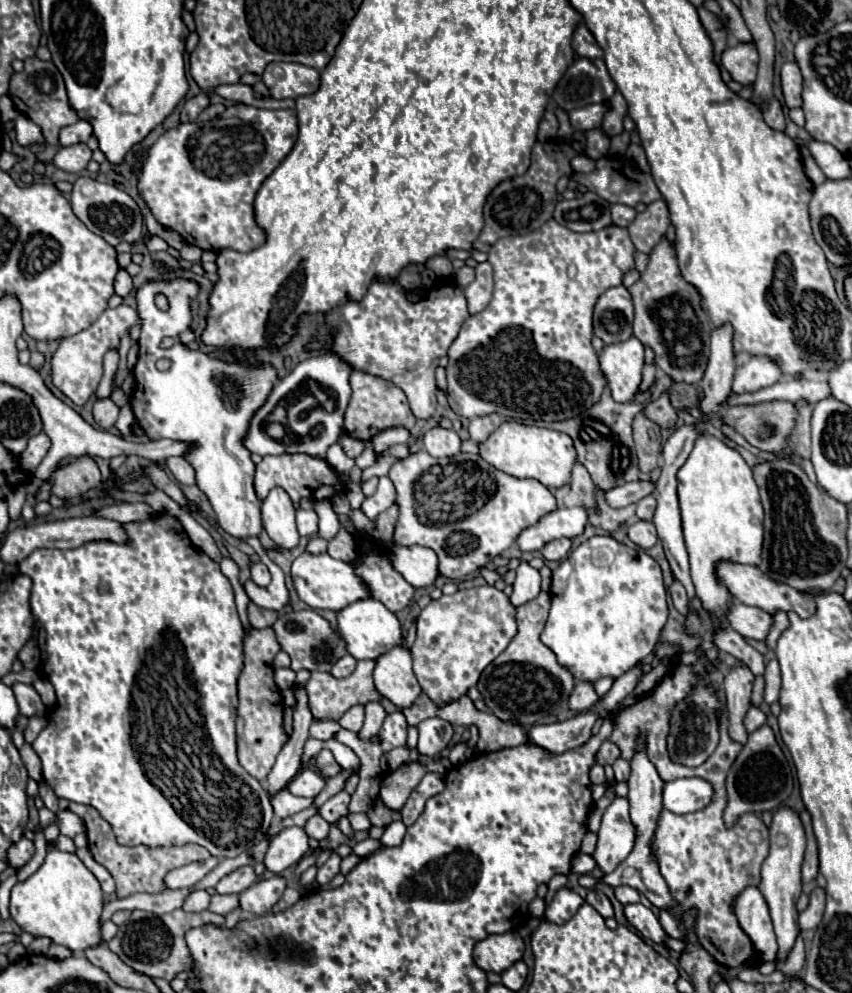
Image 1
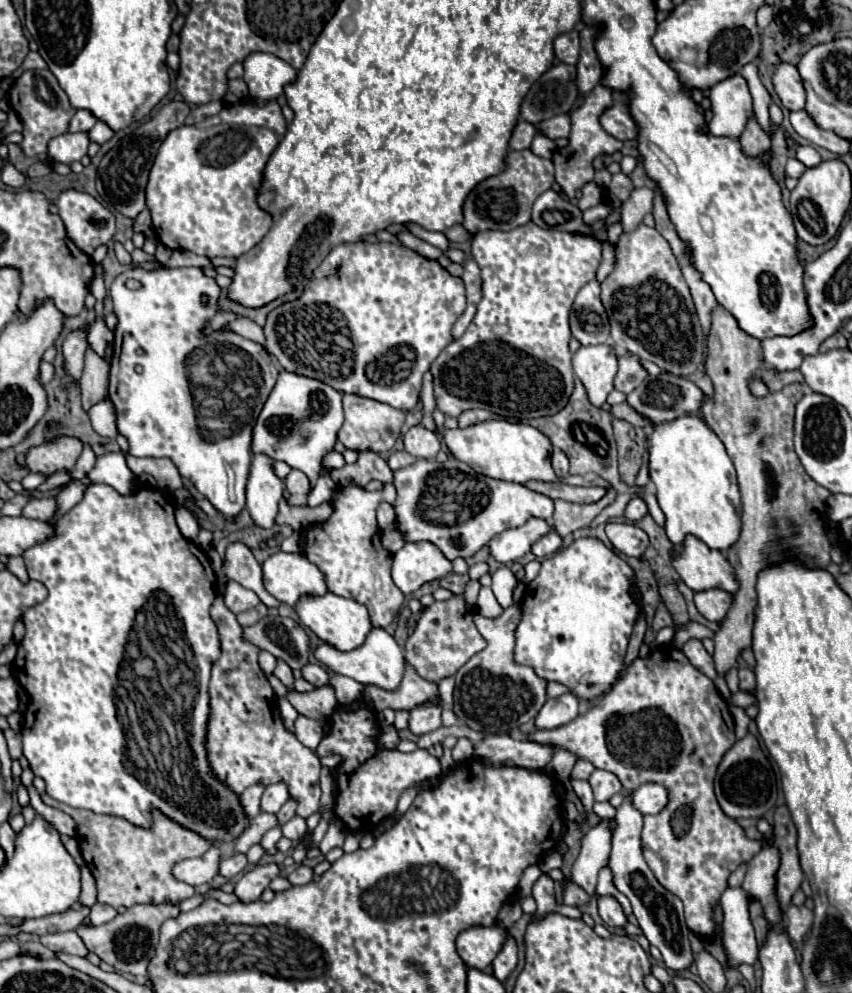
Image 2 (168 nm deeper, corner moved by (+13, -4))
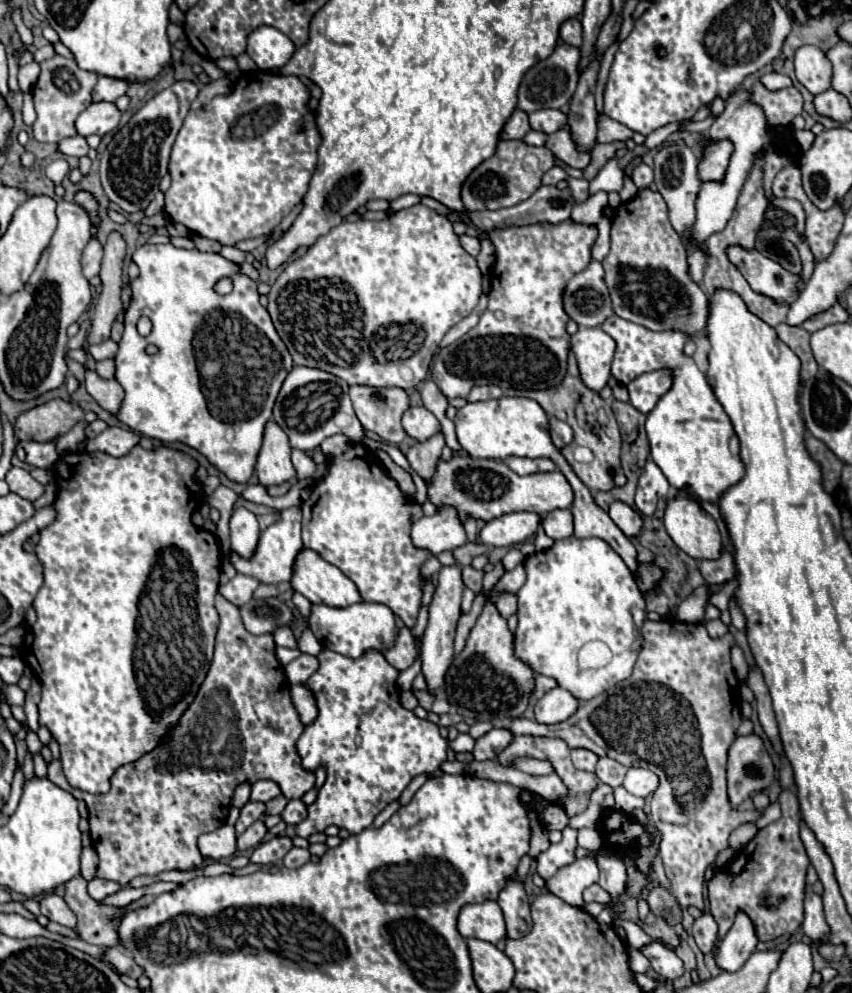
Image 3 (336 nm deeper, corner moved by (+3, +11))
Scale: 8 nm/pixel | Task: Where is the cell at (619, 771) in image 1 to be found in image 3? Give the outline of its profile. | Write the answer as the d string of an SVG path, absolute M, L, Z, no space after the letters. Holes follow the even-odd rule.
M602 757L598 761L598 765L596 765L596 777L602 783L610 785L612 789L616 789L616 787L620 787L624 783L624 773L626 771L628 771L628 767L624 767L622 763L618 763L618 761L610 759L610 757Z

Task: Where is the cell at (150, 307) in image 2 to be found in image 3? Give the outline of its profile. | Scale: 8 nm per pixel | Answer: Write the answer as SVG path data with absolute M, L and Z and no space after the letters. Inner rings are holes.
M174 245L138 247L132 255L132 261L138 265L140 275L130 281L132 301L126 311L124 335L118 343L120 349L114 357L116 381L126 391L126 397L118 411L118 419L124 425L128 425L132 431L138 431L144 437L154 437L154 439L160 439L162 443L180 441L200 451L230 481L248 483L254 473L256 457L262 445L264 425L272 417L272 407L274 407L282 381L294 367L292 357L286 345L282 343L282 339L278 337L268 311L258 301L256 281L252 281L246 275L240 275L238 265L224 259L218 253L186 251ZM220 277L232 279L234 283L232 293L228 295L214 293L214 283ZM218 309L224 309L224 313L236 315L240 321L224 321L224 317L208 317L208 321L204 321L208 313ZM142 315L146 315L152 321L152 333L148 337L140 337L140 333L136 331L136 321ZM150 343L158 347L156 355L146 353L146 345Z

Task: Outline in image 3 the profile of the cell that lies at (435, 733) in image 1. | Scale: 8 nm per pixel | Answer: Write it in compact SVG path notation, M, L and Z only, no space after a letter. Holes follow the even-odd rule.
M442 567L440 575L438 575L438 585L436 585L436 593L434 599L430 603L430 619L428 619L428 627L424 631L422 637L422 645L420 645L420 659L422 659L422 675L428 683L428 691L432 695L438 695L444 689L444 673L448 671L448 665L452 663L452 645L454 645L454 633L456 633L456 623L462 615L460 611L460 597L462 597L462 577L460 577L460 567Z

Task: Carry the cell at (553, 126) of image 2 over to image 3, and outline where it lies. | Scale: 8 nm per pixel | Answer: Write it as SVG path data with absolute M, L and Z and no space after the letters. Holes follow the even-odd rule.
M540 109L530 115L530 125L532 129L544 131L550 135L560 131L564 125L568 125L568 115L562 113L560 109Z

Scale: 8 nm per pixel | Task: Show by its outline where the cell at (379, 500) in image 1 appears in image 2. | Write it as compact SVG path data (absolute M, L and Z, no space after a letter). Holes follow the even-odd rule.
M342 486L332 498L334 512L328 520L308 526L302 534L306 540L304 556L318 566L326 578L330 592L352 598L368 608L370 622L376 628L388 626L404 604L404 594L396 588L390 576L392 556L382 546L380 526L376 520L376 508L382 502L382 492L368 492L360 486Z

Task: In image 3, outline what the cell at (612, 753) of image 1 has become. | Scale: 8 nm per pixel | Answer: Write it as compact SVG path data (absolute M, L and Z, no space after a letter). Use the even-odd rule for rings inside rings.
M574 749L572 751L572 763L576 769L582 769L586 773L594 773L596 763L598 763L598 755L588 751L588 749Z

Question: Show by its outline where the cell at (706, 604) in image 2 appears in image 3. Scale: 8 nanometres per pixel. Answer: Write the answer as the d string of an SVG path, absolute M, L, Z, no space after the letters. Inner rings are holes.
M726 551L716 561L700 561L698 569L700 569L702 577L706 579L706 583L710 583L710 585L724 585L726 581L734 579L734 573L736 573L734 559Z

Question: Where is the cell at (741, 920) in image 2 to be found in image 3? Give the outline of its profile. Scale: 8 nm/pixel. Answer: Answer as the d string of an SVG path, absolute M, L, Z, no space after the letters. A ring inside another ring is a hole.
M738 911L732 929L726 933L718 947L716 965L724 971L738 971L756 951L756 945L758 937L752 919L744 911Z

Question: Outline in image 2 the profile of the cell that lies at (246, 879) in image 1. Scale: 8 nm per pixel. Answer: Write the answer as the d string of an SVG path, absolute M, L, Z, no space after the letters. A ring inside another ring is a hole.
M234 854L230 858L224 858L220 862L220 874L228 880L232 880L234 876L238 876L244 868L246 868L248 860L246 860L246 854Z

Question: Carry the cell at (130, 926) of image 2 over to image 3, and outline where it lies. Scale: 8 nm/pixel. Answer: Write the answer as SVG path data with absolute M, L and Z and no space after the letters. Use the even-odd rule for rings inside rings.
M76 877L66 883L66 895L64 901L68 907L76 913L78 925L76 931L80 937L94 945L106 945L106 947L120 947L120 935L116 933L120 921L126 917L124 907L112 907L94 901L88 897L86 881L82 877Z

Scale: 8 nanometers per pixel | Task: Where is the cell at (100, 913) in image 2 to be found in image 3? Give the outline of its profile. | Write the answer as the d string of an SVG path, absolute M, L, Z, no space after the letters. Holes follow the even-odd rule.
M96 877L88 883L88 893L96 901L104 901L108 895L114 895L116 891L120 891L120 885L116 885L114 881L104 881Z

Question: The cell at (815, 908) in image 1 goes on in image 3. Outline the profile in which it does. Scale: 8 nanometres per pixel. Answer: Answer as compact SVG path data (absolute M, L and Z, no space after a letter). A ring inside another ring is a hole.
M808 891L806 899L804 899L804 923L802 923L802 931L810 937L810 939L822 939L828 933L828 925L824 919L824 911L822 911L822 897Z

